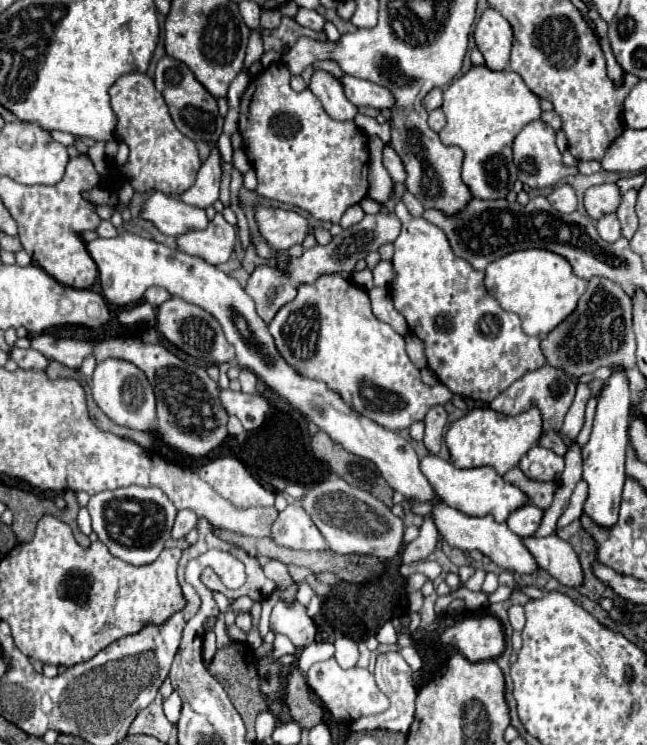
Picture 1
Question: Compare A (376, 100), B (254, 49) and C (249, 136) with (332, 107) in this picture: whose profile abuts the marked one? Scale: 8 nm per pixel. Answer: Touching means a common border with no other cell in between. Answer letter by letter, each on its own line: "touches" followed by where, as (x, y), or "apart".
A: touches (344, 94)
B: apart
C: touches (324, 107)

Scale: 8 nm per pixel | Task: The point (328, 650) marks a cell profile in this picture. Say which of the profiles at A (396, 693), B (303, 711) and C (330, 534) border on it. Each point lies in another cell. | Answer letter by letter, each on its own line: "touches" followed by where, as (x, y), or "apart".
A: apart
B: touches (302, 673)
C: apart

